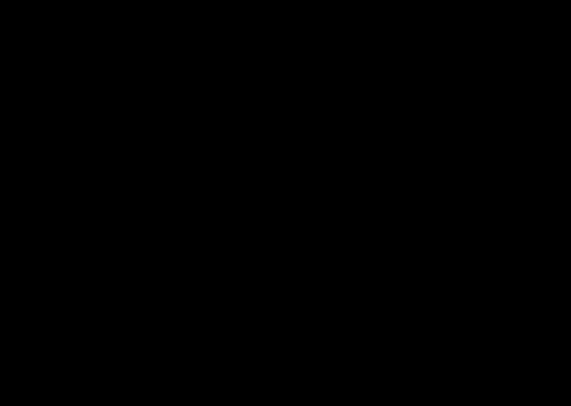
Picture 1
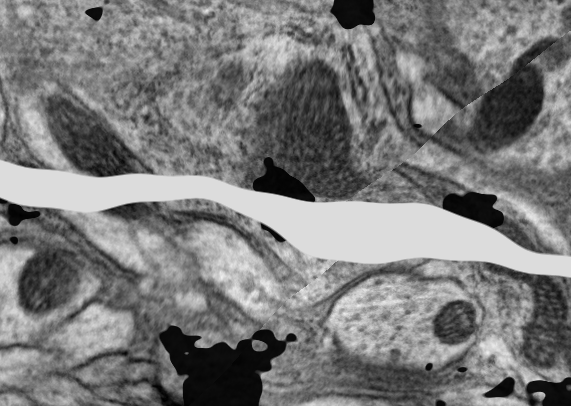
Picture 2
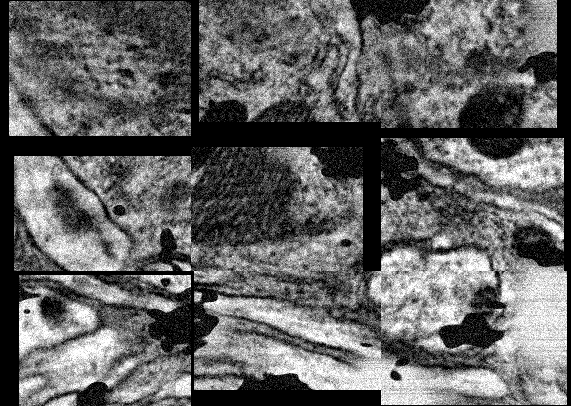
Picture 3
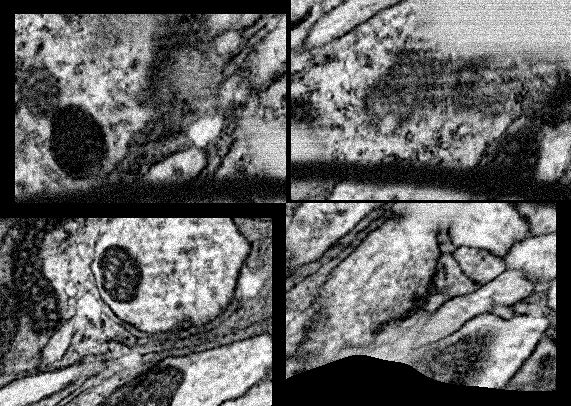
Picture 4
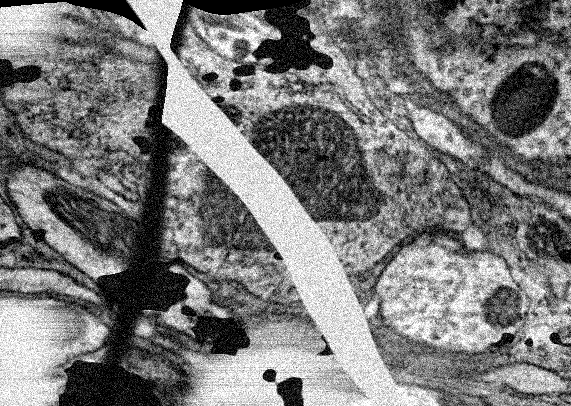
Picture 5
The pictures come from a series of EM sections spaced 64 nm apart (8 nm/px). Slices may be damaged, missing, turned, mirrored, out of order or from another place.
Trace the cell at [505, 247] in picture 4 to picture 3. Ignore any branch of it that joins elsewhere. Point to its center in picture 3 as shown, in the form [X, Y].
[78, 364]

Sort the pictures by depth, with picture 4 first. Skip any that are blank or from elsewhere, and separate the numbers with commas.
4, 2, 5, 3

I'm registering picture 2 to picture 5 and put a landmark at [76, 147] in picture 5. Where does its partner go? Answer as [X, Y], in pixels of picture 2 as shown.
[87, 51]

